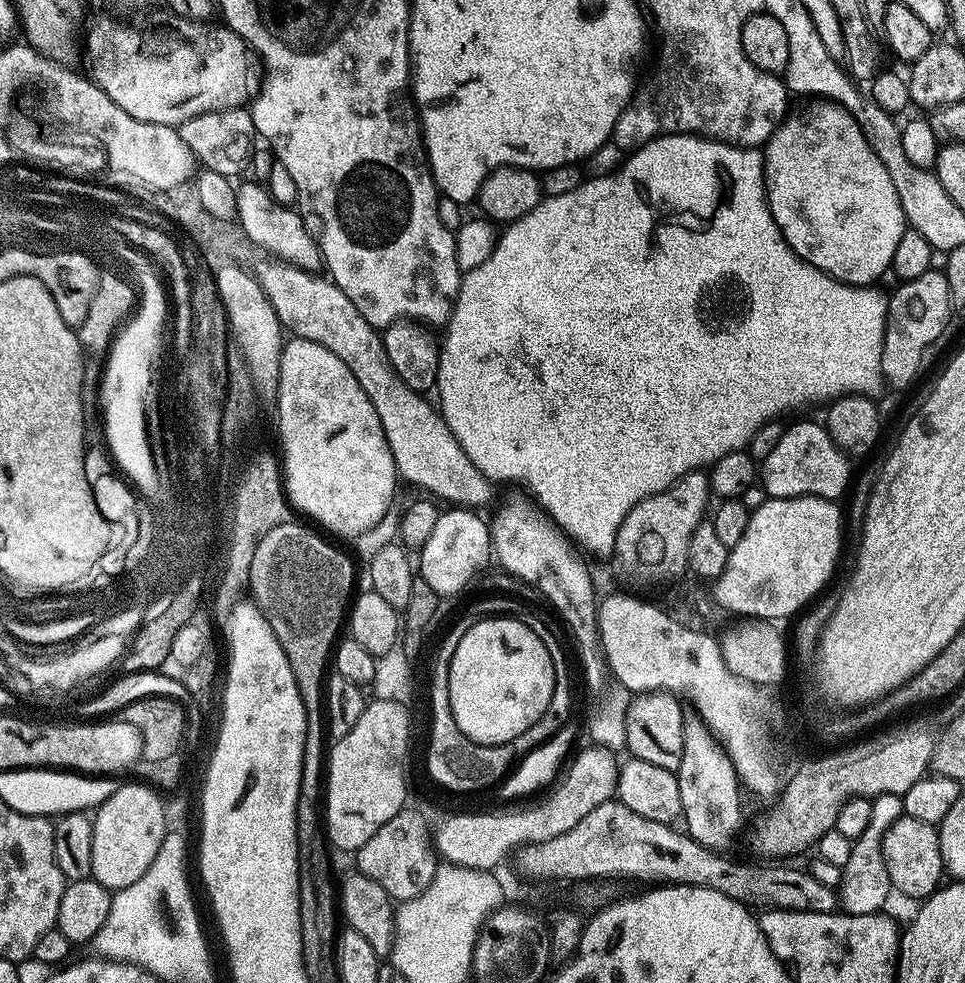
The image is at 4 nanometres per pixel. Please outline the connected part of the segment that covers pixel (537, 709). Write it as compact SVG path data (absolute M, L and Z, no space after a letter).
M489 616L479 619L463 634L453 660L449 663L450 710L458 730L475 744L511 744L518 734L542 718L546 706L550 706L550 694L554 694L554 662L541 638L522 622L510 616Z

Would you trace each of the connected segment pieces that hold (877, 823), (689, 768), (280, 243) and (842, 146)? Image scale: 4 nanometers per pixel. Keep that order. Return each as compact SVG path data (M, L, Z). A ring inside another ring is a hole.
M882 794L872 800L870 826L866 826L863 834L854 841L850 850L850 862L846 862L846 866L842 869L838 900L847 913L880 912L883 904L888 900L888 895L893 895L890 874L886 870L886 862L882 854L882 842L886 830L890 830L890 826L901 815L901 797L894 794Z
M689 723L684 730L684 749L682 762L676 771L678 778L678 794L682 794L683 827L688 835L694 837L703 848L711 850L726 850L732 844L736 831L740 828L740 792L742 784L736 775L736 767L728 757L715 736L704 727L703 723Z
M248 178L245 184L236 184L236 220L240 224L239 231L271 257L285 260L308 272L316 272L321 267L320 247L314 242L310 230L306 230L299 211L295 207L278 203L263 183Z
M831 102L813 104L816 105L806 109L801 116L792 116L789 120L787 118L781 119L780 124L776 127L776 133L772 135L767 144L763 145L764 190L768 208L772 211L772 217L778 230L784 235L786 242L794 250L794 254L799 256L801 260L805 260L810 266L822 270L826 275L833 276L835 280L840 280L844 284L872 286L883 277L885 272L891 269L894 249L897 248L902 234L906 231L906 221L898 198L898 190L894 190L894 182L890 179L886 166L882 166L882 158L878 158L878 154L874 154L870 142L866 142L866 134L862 134L856 117Z

